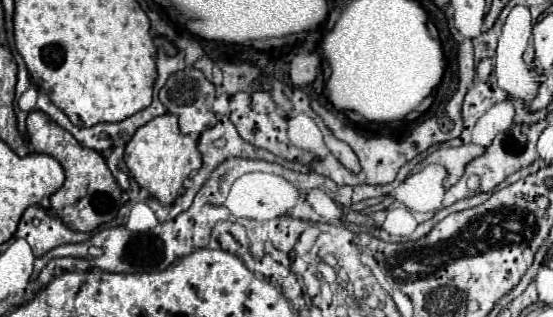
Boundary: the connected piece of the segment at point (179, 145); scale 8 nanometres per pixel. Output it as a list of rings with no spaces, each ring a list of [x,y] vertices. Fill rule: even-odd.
[[[174,114],[156,116],[148,124],[138,128],[132,140],[126,144],[124,160],[138,186],[146,188],[160,204],[172,204],[180,194],[184,180],[188,180],[198,168],[202,168],[202,154],[198,152],[196,140],[180,132],[178,116]]]

